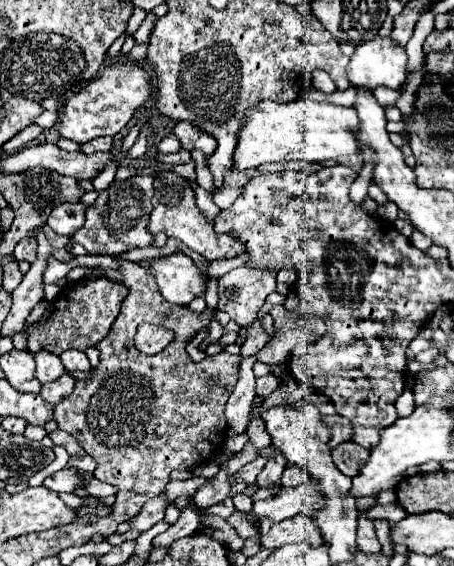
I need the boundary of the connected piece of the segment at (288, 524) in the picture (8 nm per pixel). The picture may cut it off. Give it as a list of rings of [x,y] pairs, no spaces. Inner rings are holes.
[[[294,516],[294,518],[286,518],[278,524],[270,522],[270,520],[262,520],[260,522],[260,534],[262,534],[262,548],[274,550],[286,544],[296,544],[302,540],[308,540],[310,546],[322,546],[324,540],[318,534],[316,526],[312,524],[310,516]]]

